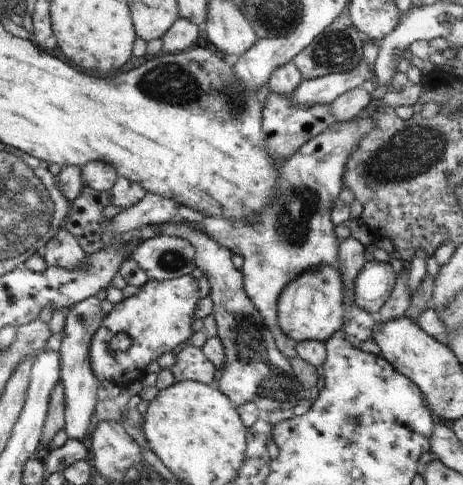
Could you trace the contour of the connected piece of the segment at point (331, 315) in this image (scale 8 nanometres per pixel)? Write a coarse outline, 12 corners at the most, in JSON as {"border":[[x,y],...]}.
{"border":[[328,265],[290,279],[276,323],[294,341],[343,326],[341,275]]}

